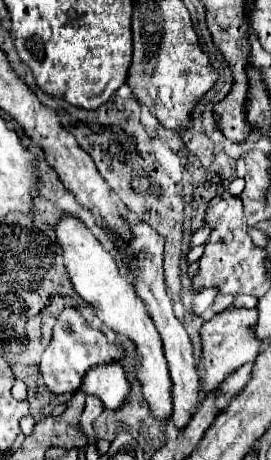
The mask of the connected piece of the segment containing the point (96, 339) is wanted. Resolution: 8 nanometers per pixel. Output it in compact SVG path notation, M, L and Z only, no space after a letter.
M65 309L59 315L59 321L53 331L53 339L49 347L45 349L45 355L41 359L41 373L49 385L49 391L59 393L75 393L81 385L83 375L101 363L113 363L121 357L121 351L107 343L107 337L103 331L97 331L85 323L85 319L75 309Z

